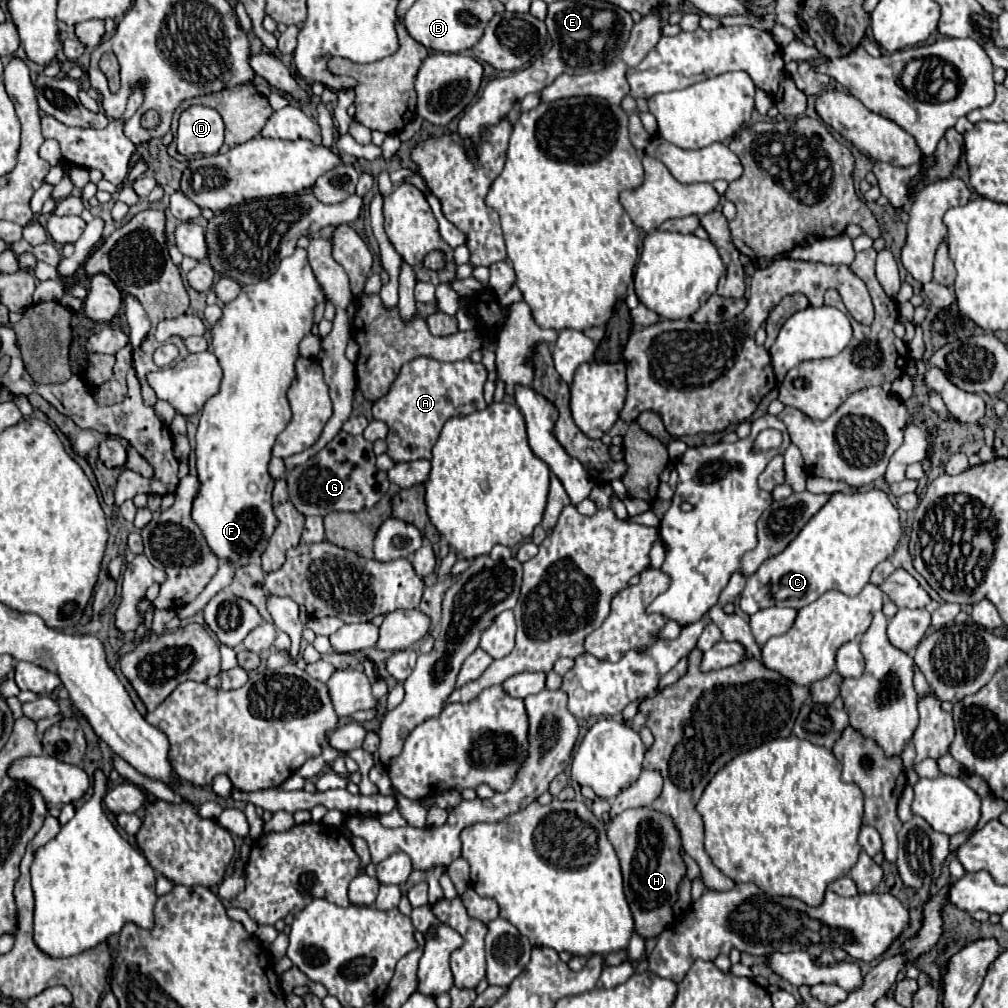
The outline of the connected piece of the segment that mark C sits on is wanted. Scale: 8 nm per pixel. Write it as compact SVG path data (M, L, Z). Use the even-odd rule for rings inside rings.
M872 487L854 493L832 493L798 537L746 579L740 609L746 615L754 615L772 605L802 609L832 589L844 595L856 595L868 583L872 569L894 553L900 535L898 509L882 489Z

